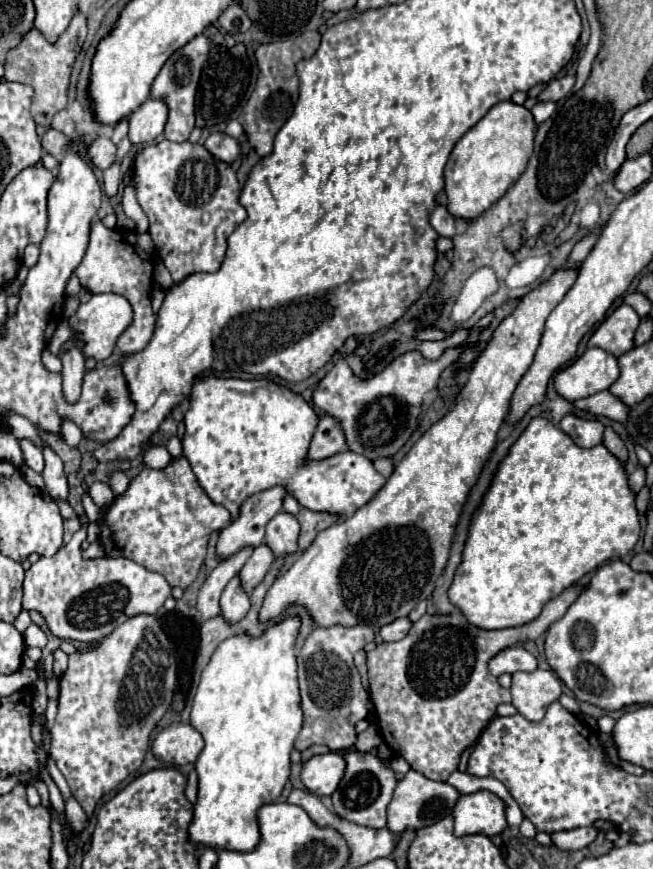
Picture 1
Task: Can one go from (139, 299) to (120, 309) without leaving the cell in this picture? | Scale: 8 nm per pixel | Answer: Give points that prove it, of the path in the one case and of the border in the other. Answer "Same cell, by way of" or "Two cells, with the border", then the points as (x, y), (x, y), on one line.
Two cells, with the border (93, 294), (115, 293), (128, 299), (130, 305), (132, 305), (134, 312), (132, 324), (120, 335), (116, 351)

